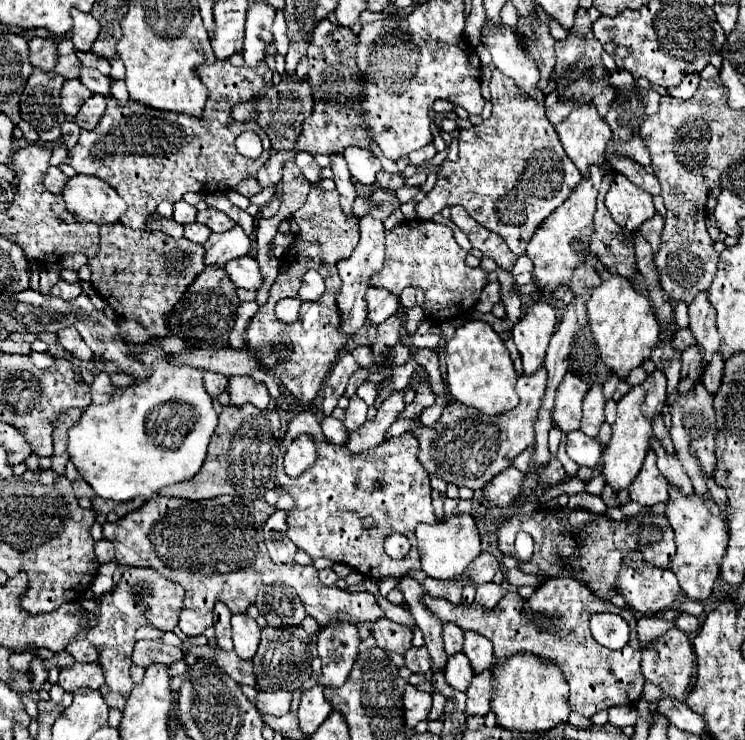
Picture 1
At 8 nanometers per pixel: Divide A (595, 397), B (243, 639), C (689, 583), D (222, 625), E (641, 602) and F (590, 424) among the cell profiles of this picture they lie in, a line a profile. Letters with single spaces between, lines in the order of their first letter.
A F
B
C
D
E

